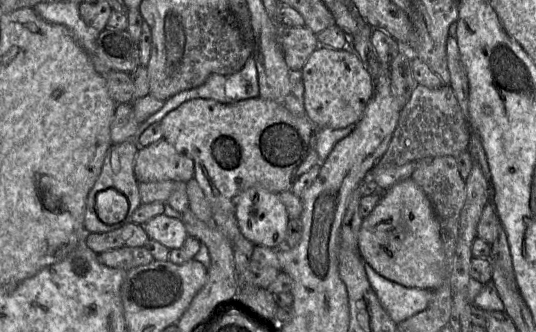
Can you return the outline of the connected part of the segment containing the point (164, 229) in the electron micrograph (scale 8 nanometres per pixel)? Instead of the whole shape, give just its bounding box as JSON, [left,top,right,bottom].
[143,213,188,250]

